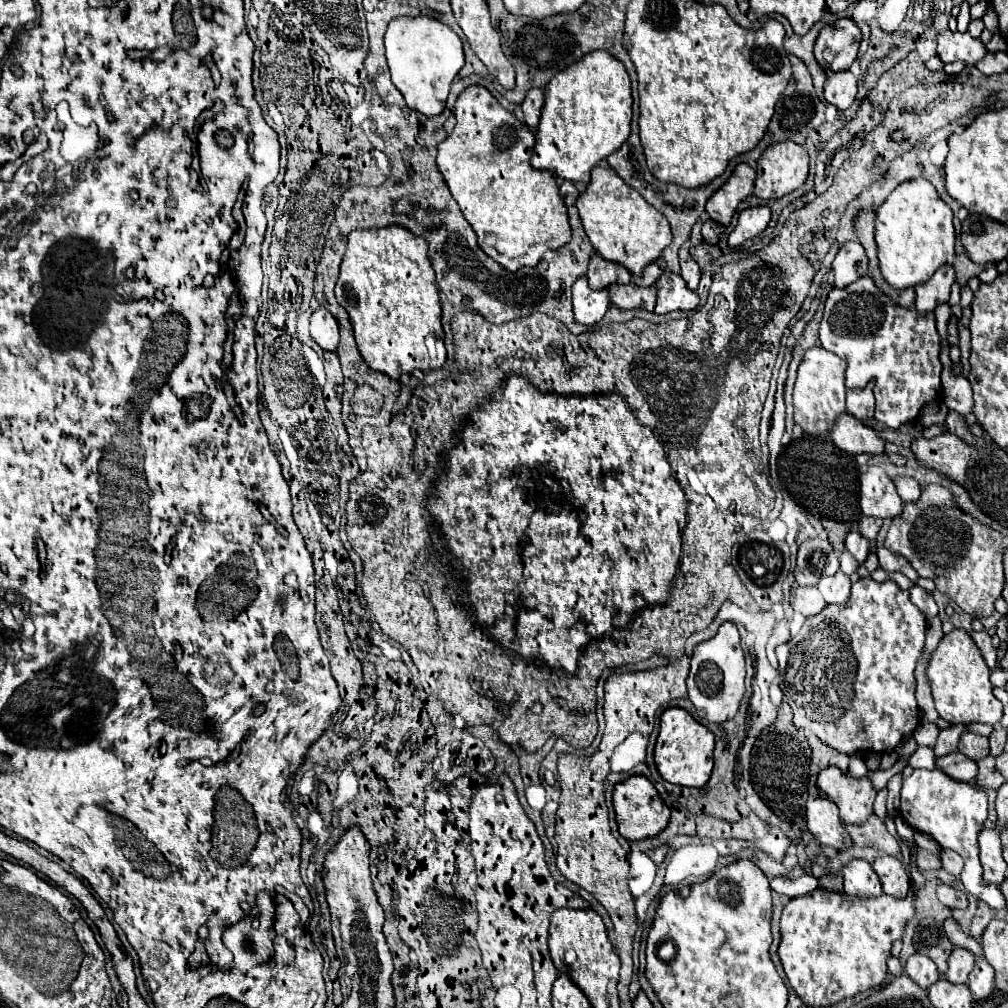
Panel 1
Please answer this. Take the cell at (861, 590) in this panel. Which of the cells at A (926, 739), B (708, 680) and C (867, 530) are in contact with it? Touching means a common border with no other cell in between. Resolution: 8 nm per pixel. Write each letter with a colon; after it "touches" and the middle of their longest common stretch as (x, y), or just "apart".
A: touches (915, 727)
B: apart
C: apart

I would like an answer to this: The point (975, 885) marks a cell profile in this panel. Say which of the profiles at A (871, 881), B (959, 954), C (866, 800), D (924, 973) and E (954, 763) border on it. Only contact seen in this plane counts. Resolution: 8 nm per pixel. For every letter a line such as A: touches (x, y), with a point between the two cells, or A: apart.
A: apart
B: apart
C: apart
D: apart
E: touches (953, 777)

